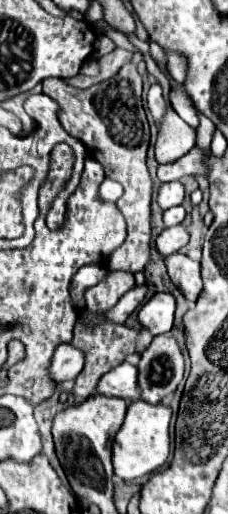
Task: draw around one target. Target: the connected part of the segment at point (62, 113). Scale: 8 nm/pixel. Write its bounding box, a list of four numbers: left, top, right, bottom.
[43,63,151,273]

